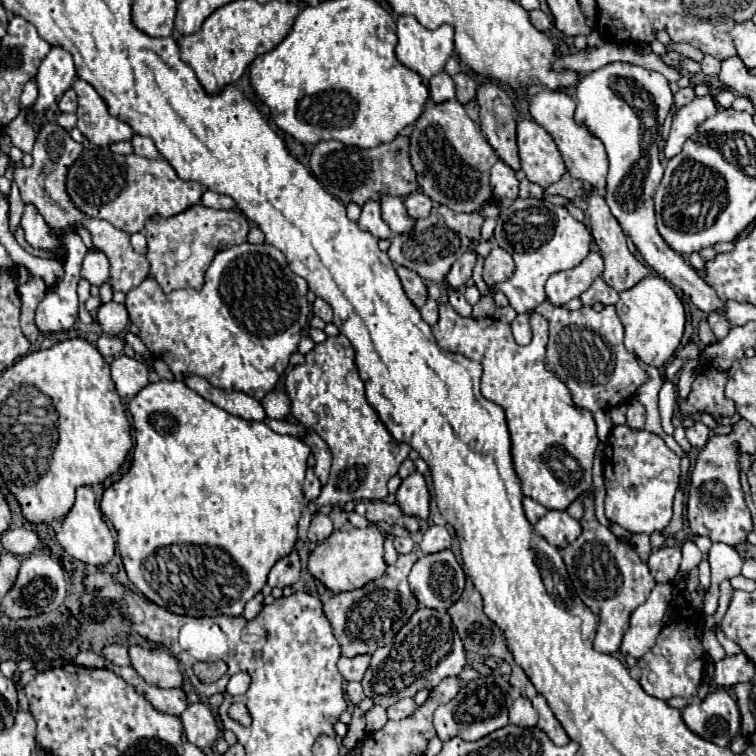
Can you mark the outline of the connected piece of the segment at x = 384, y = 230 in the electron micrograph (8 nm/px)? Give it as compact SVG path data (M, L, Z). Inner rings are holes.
M375 200L363 204L363 208L361 208L361 218L359 218L357 224L359 224L361 230L371 232L375 238L391 238L391 236L393 236L389 224L387 224L387 222L383 220L383 216L381 216L381 206L379 206L379 202L375 202Z

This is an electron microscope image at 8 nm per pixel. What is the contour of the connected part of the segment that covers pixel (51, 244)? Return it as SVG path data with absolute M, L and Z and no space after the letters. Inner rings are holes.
M33 204L25 206L21 226L25 230L25 240L30 246L48 251L57 258L60 257L57 248L59 240L51 232L51 228L47 228L47 222L43 220L43 216L39 216L39 212Z

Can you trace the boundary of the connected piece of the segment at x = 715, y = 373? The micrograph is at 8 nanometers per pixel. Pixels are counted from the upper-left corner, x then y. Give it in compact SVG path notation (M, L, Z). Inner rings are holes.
M703 368L691 386L691 394L679 400L681 414L707 412L711 416L735 416L735 402L723 394L727 372L715 368Z

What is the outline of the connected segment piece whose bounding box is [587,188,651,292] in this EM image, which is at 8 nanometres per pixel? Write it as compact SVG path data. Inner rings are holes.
M595 188L591 190L591 196L589 196L587 204L589 204L587 214L589 214L589 222L591 222L591 234L593 234L593 240L595 240L595 244L599 246L601 256L603 256L603 260L605 260L605 270L603 270L601 278L603 278L613 290L617 290L617 292L623 292L623 290L627 290L627 288L633 288L639 280L647 278L647 276L651 274L651 270L649 270L643 262L639 262L639 260L627 250L627 236L623 234L623 228L619 226L617 218L611 214L609 206L607 206L605 200L597 194Z

